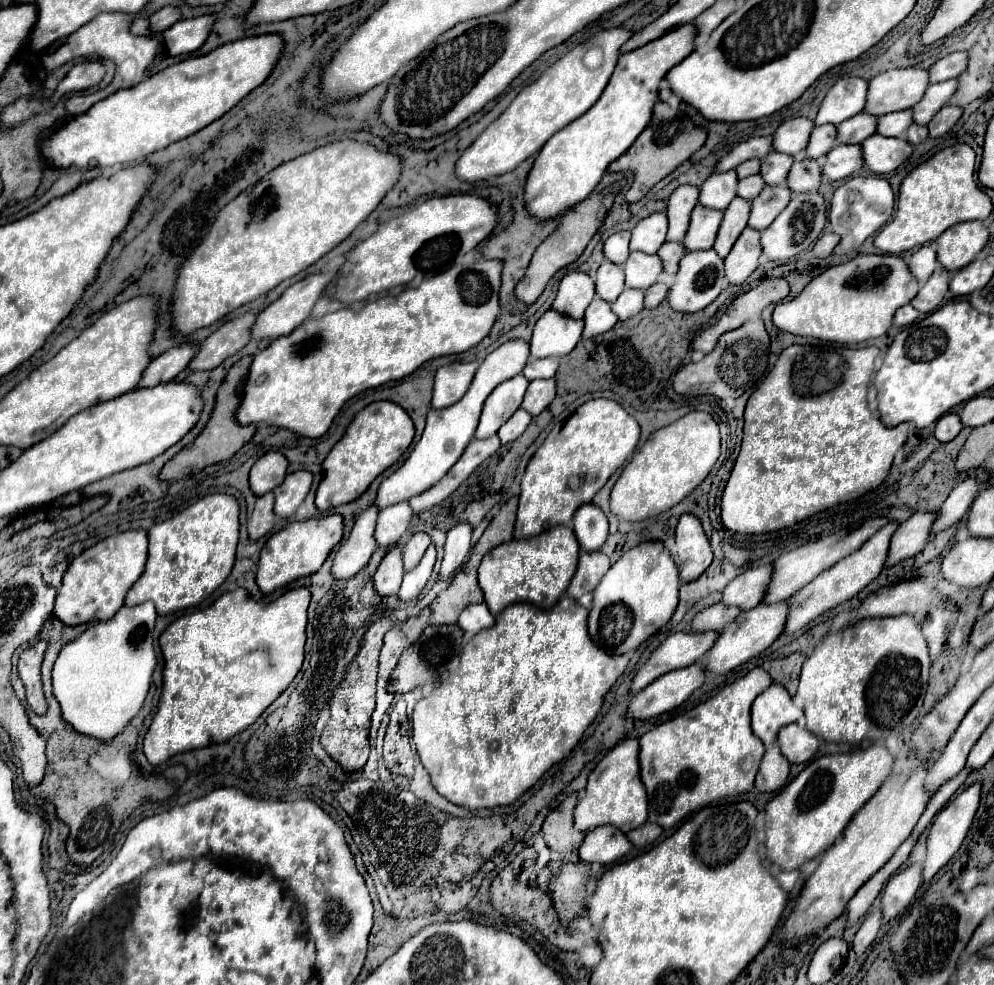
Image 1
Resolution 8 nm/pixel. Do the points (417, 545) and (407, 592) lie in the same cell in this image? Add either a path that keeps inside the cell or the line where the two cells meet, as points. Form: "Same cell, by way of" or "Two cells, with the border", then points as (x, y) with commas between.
Two cells, with the border (404, 571), (409, 572), (409, 570), (413, 570), (415, 566), (418, 566), (419, 562), (422, 560), (422, 557), (425, 555), (427, 548), (432, 543)

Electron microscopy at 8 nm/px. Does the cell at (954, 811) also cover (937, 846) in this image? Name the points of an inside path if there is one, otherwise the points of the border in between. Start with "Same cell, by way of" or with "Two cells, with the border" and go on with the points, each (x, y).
Same cell, by way of (942, 828)

